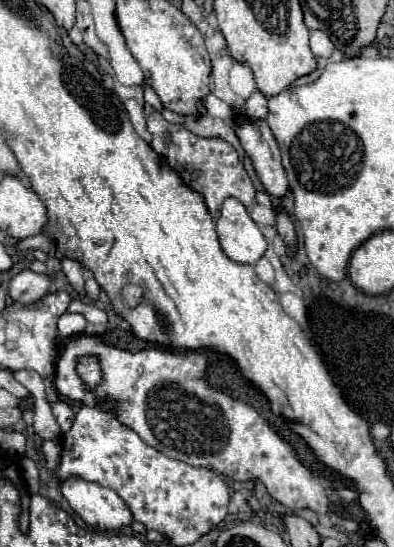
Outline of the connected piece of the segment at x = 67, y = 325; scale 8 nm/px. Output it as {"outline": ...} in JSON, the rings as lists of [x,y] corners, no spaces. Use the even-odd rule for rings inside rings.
{"outline":[[[63,314],[59,318],[59,332],[63,338],[73,338],[75,334],[83,334],[87,320],[81,314]]]}

